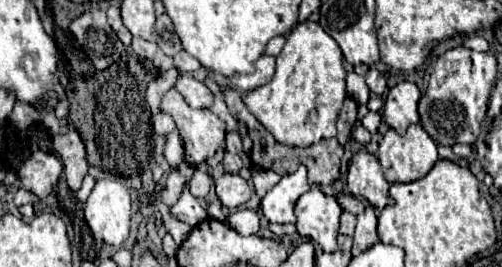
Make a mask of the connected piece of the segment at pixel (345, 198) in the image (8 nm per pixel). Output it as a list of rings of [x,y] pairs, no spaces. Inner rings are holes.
[[[339,193],[339,195],[337,195],[337,199],[339,199],[339,205],[341,205],[345,211],[349,211],[349,213],[359,215],[359,213],[363,213],[363,211],[365,211],[363,201],[361,201],[361,199],[357,199],[357,197],[353,197],[353,195],[343,195],[343,193]]]

